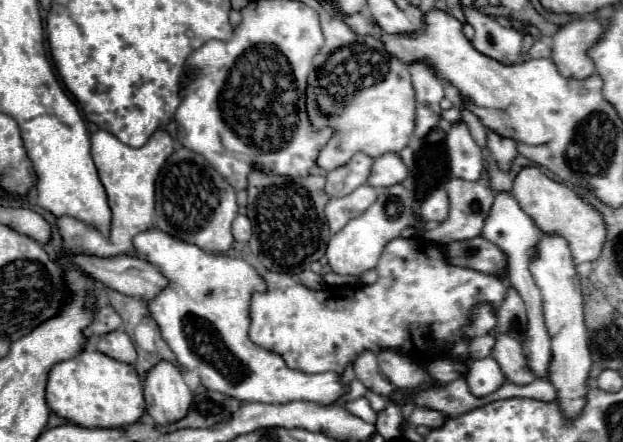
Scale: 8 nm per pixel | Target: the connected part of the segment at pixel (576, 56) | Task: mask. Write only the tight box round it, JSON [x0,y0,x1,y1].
[551,17,601,79]

